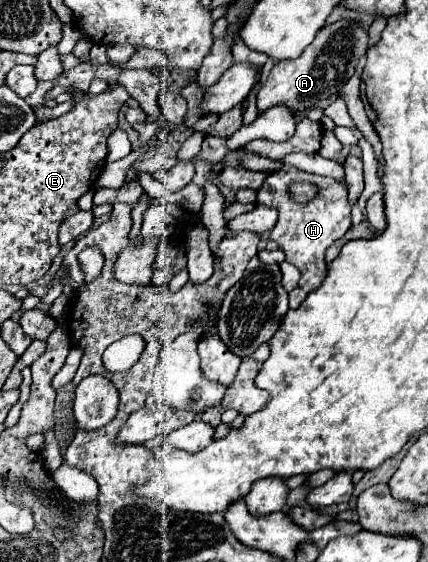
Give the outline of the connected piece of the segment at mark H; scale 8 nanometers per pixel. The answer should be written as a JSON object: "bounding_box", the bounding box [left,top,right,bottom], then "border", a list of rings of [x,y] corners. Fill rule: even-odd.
{"bounding_box":[256,167,352,309],"border":[[[282,167],[274,173],[270,173],[266,177],[266,181],[262,183],[262,187],[256,193],[256,203],[258,205],[266,205],[266,207],[274,207],[278,209],[278,221],[280,221],[280,231],[272,231],[270,233],[270,241],[278,243],[280,249],[286,253],[286,261],[296,265],[302,273],[300,283],[294,291],[290,291],[290,309],[296,309],[312,291],[316,291],[324,277],[326,277],[326,263],[324,263],[324,253],[326,249],[338,241],[340,237],[344,237],[344,233],[350,229],[352,221],[350,221],[350,207],[348,207],[348,187],[346,183],[332,179],[332,177],[322,177],[322,175],[314,175],[314,173],[306,173],[306,171],[298,171],[296,167]],[[292,181],[308,181],[308,183],[316,183],[320,187],[318,197],[306,205],[294,205],[288,199],[288,185]]]}

